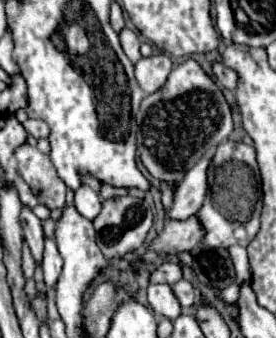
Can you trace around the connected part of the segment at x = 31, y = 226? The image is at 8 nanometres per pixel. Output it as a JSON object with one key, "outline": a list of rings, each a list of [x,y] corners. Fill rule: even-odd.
{"outline":[[[22,207],[20,213],[20,223],[24,229],[24,239],[30,245],[30,251],[36,259],[36,263],[42,261],[42,251],[44,251],[44,231],[42,231],[42,221],[34,215],[30,207]]]}

